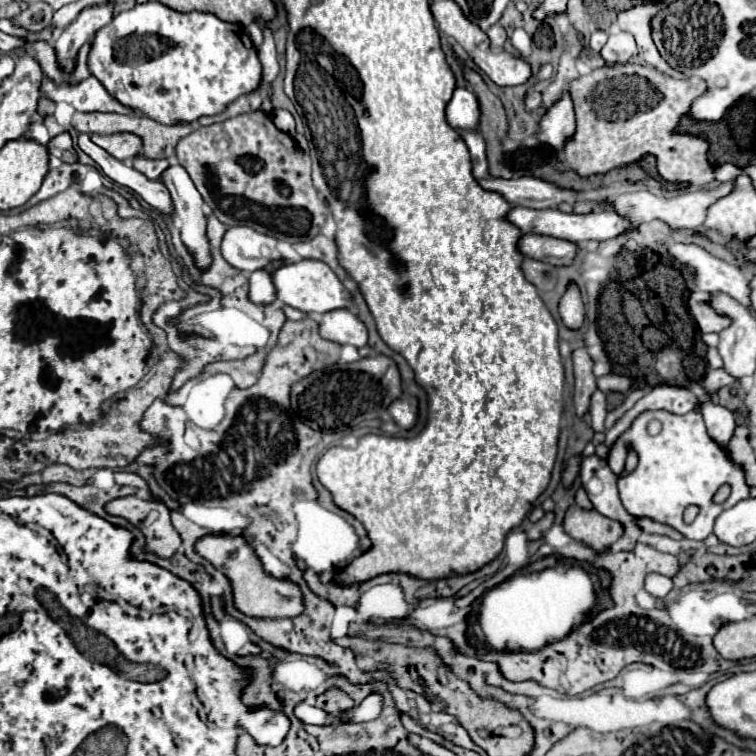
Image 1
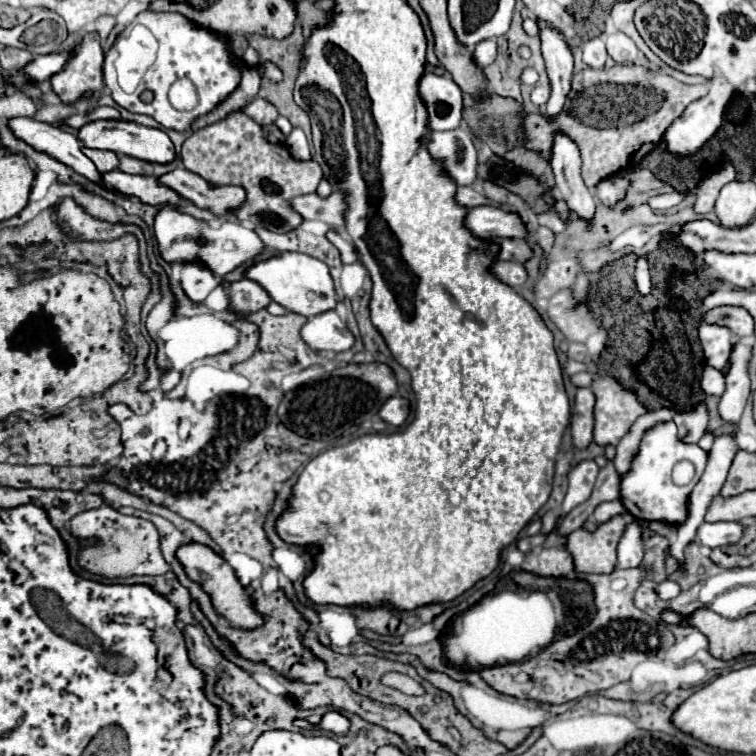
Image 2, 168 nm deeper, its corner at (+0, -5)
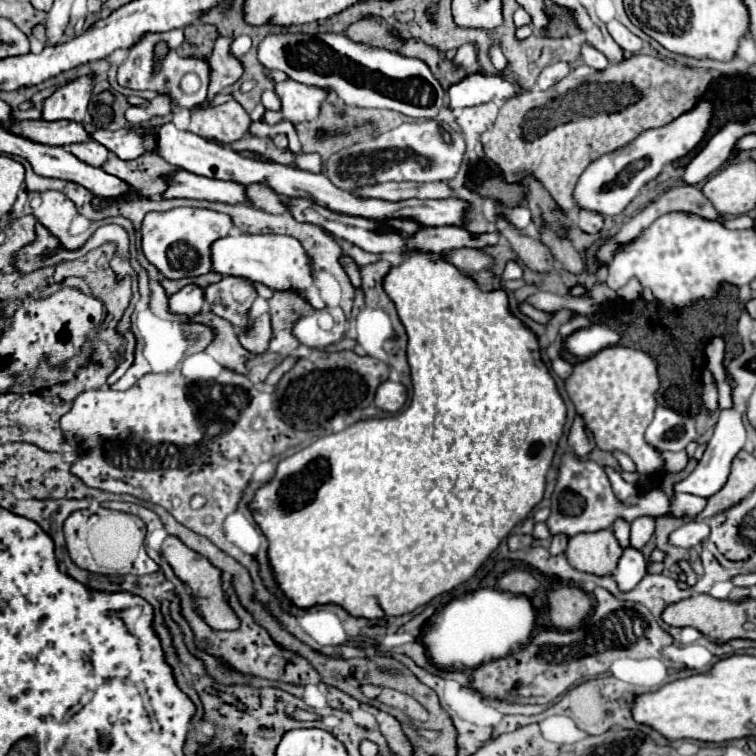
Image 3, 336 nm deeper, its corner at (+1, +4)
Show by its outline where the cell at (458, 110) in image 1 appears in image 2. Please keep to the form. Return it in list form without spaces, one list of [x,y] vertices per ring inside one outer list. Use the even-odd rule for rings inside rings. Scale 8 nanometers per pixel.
[[[427,72],[419,82],[419,94],[427,102],[427,108],[429,108],[429,128],[453,130],[461,124],[461,120],[463,120],[463,92],[447,72],[441,76]]]

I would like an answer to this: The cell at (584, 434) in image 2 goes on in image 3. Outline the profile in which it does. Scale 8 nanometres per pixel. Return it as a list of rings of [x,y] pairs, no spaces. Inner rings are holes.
[[[576,417],[576,419],[574,419],[572,429],[570,429],[570,435],[568,435],[568,443],[570,443],[570,447],[574,449],[574,453],[576,453],[578,457],[588,455],[588,453],[596,447],[594,437],[586,431],[582,417]]]

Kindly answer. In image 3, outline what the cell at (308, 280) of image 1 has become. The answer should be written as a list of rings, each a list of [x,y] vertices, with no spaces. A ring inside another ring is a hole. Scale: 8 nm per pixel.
[[[230,233],[222,239],[216,239],[210,247],[212,271],[222,277],[244,277],[248,281],[264,283],[266,287],[280,291],[280,289],[300,289],[300,293],[312,303],[316,309],[324,309],[326,303],[320,297],[318,287],[312,279],[310,259],[302,249],[300,241],[288,235],[250,235],[250,233]]]

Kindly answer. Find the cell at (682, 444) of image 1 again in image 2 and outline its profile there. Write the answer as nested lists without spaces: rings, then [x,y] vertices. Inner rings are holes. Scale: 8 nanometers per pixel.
[[[663,422],[651,426],[639,444],[637,454],[631,460],[631,468],[621,476],[621,502],[625,510],[647,522],[667,522],[667,524],[685,524],[689,518],[689,494],[699,482],[707,464],[707,452],[699,448],[699,444],[683,444],[677,436],[677,428],[673,422]],[[689,460],[695,466],[695,478],[687,486],[675,486],[671,480],[671,470],[677,462]]]

